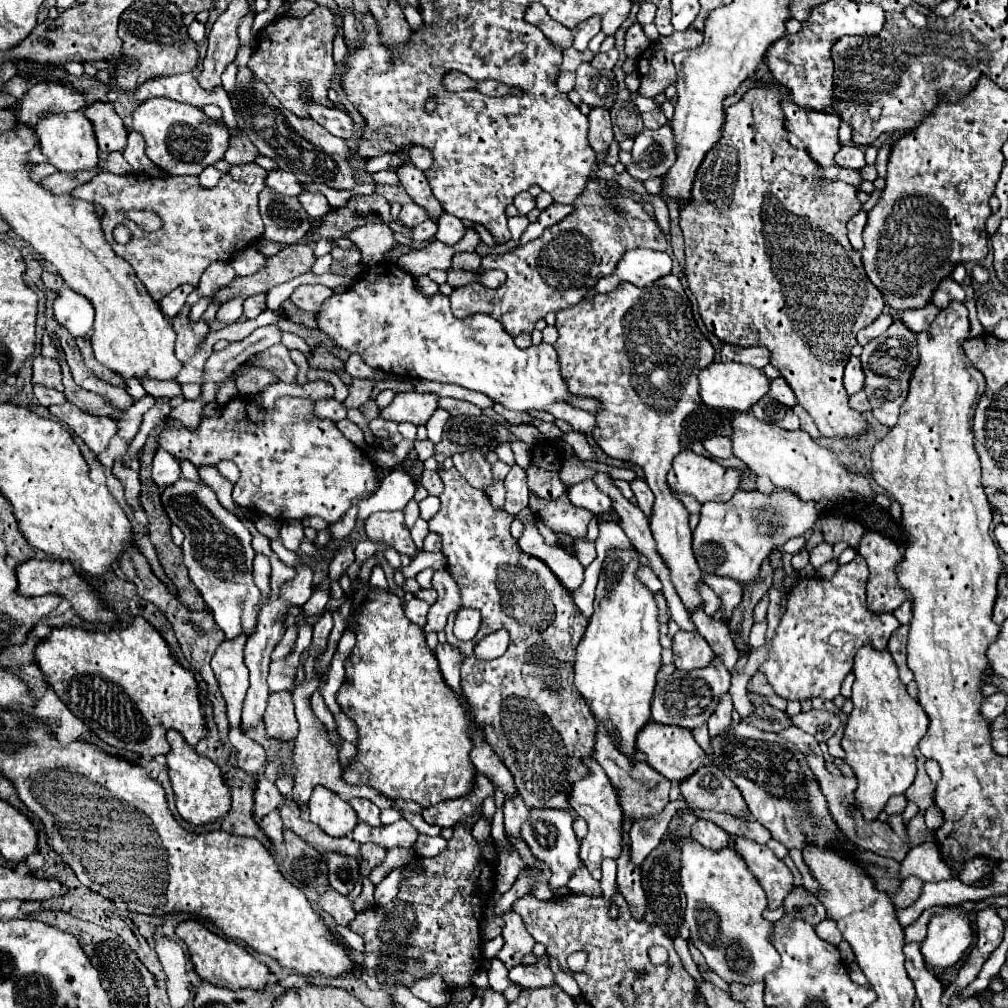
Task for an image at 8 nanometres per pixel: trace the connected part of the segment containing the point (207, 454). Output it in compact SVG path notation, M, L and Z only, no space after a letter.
M238 397L226 403L222 417L200 421L196 433L188 431L180 421L170 421L168 429L160 433L160 447L172 453L176 459L192 461L196 467L216 465L222 459L234 461L240 469L240 481L234 485L232 499L248 511L264 513L278 521L320 517L332 525L342 519L342 515L352 507L354 499L374 495L378 489L378 469L370 457L352 441L348 441L332 421L314 417L312 401L304 399L282 397L276 403L276 409L268 413L266 409L260 409L260 401L256 401L256 397L248 399L244 405Z

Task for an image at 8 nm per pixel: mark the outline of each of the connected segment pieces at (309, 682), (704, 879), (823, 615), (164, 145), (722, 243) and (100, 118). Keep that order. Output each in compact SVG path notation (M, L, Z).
M326 611L316 621L316 625L314 625L314 639L312 639L312 645L310 645L310 657L306 659L306 665L304 665L304 669L306 669L306 681L302 681L300 687L294 693L294 705L296 705L296 717L298 717L298 723L300 723L300 733L294 739L294 753L292 753L292 763L294 763L294 769L296 769L296 775L294 775L296 783L294 783L292 799L294 799L294 803L298 807L304 807L304 805L308 805L312 789L316 785L326 785L328 789L336 791L344 801L348 801L352 797L366 797L372 803L376 803L380 809L390 809L392 807L392 799L382 797L382 793L376 793L376 789L372 789L368 785L348 785L344 781L342 769L338 765L338 749L334 745L330 745L328 733L322 729L322 723L318 721L318 717L314 715L314 711L310 709L310 695L320 685L320 679L316 679L316 675L314 675L314 657L326 649L326 641L328 641L330 631L332 631L332 613Z
M680 841L682 849L682 869L680 869L680 883L682 891L686 893L686 923L690 927L690 939L704 955L708 967L718 973L726 983L742 983L752 985L756 981L764 981L766 973L772 973L780 967L780 953L776 951L774 943L770 941L774 925L762 917L762 911L768 907L766 895L752 877L742 861L742 857L732 849L724 847L720 851L712 851L706 847L700 847L700 843L692 841Z
M856 555L848 565L838 567L836 575L826 581L826 579L800 579L800 585L792 589L786 597L786 611L782 615L782 621L776 629L776 637L770 649L768 661L760 665L760 671L768 677L770 685L774 691L784 697L784 699L814 699L822 697L832 701L836 695L840 695L840 687L848 671L854 667L854 655L860 647L872 645L874 649L884 649L888 645L888 639L892 631L900 625L898 619L890 613L884 613L884 617L876 617L866 607L866 581L868 581L868 565L866 561Z
M156 97L140 103L132 113L132 127L146 141L146 155L152 163L170 175L200 175L208 165L224 157L230 131L224 121L214 123L202 109L188 103L178 103L166 97Z
M756 81L754 85L748 87L744 97L726 109L726 121L722 127L722 137L720 141L708 151L704 161L700 163L696 171L696 179L692 185L690 199L686 205L680 209L680 227L684 233L684 243L686 243L686 279L688 287L694 293L700 309L700 317L710 333L714 333L720 341L724 343L736 343L740 347L752 347L752 345L762 345L770 349L770 365L774 365L782 377L788 381L792 387L798 403L810 413L814 423L818 425L820 433L824 437L860 437L866 431L870 431L870 423L862 417L862 413L854 411L848 405L848 395L842 385L842 375L844 375L844 365L850 359L850 349L856 345L856 335L860 329L868 327L884 309L884 297L880 291L874 289L872 281L868 279L864 265L862 265L862 253L856 251L848 237L846 237L846 223L850 217L854 217L860 209L862 203L856 197L856 187L834 181L832 185L822 185L816 187L816 181L820 179L820 169L816 169L816 163L808 157L804 149L796 149L788 143L786 129L784 129L784 111L782 111L782 93L778 83L766 83L766 81Z
M92 103L90 107L86 107L84 115L94 127L96 141L102 153L124 149L128 129L124 127L122 119L116 115L112 103Z

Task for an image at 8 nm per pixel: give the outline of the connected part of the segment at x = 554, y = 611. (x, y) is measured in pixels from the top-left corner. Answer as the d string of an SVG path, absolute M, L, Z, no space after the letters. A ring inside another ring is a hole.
M454 467L450 471L440 471L440 477L444 481L444 491L440 495L440 501L442 501L442 507L440 511L428 521L430 525L430 531L436 531L440 537L442 537L442 553L446 555L448 559L448 571L450 575L456 579L458 587L460 587L460 595L462 595L462 607L474 607L482 613L482 625L476 633L474 639L470 641L460 641L456 639L456 635L452 633L452 627L454 627L454 619L456 619L456 611L452 611L448 615L448 625L446 625L446 639L448 643L456 645L460 651L468 651L466 657L464 657L464 663L462 663L462 691L464 691L464 697L472 709L472 715L474 715L474 721L476 725L484 731L484 737L486 737L486 743L500 755L500 759L504 761L504 765L508 767L508 771L512 773L514 777L514 783L516 783L516 789L520 793L520 797L524 799L526 807L528 809L562 809L562 811L570 811L570 789L576 781L580 781L582 777L586 777L590 771L584 763L584 757L592 757L594 755L594 743L596 743L596 721L592 721L592 713L588 713L588 705L584 705L584 697L580 697L580 691L574 689L574 655L576 655L576 641L580 641L580 637L584 635L584 629L588 625L588 619L582 615L582 611L576 607L574 599L572 599L572 593L560 583L560 579L552 573L552 569L540 561L538 557L532 557L532 555L526 555L520 547L518 547L518 541L512 539L510 535L510 521L514 519L512 515L508 515L504 509L502 511L496 511L490 503L490 499L486 497L484 491L480 489L474 489ZM496 629L506 629L510 633L510 645L508 645L508 651L494 659L494 661L480 661L476 659L470 651L474 649L474 645L488 633L496 631Z

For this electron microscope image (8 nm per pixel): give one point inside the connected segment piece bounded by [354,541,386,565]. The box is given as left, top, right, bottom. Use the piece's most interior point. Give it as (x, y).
(364, 550)

